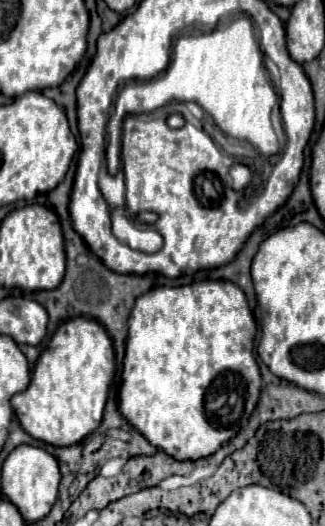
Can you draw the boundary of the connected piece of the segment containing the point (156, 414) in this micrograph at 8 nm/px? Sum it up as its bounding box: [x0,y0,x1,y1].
[118,280,262,461]

